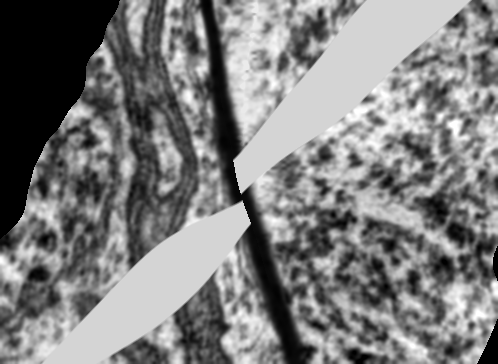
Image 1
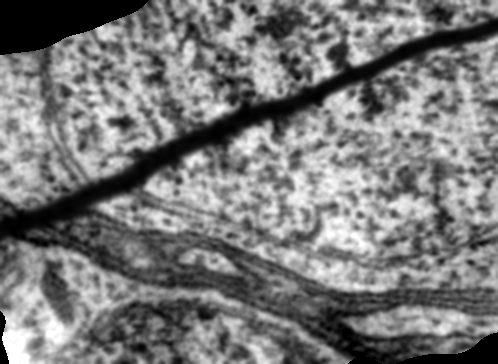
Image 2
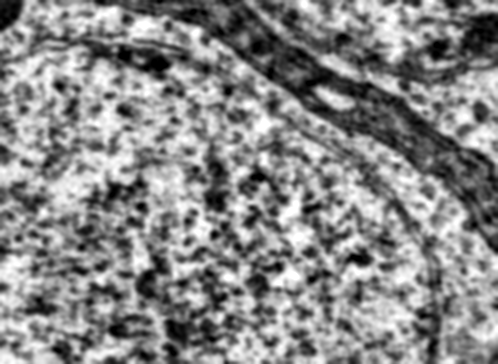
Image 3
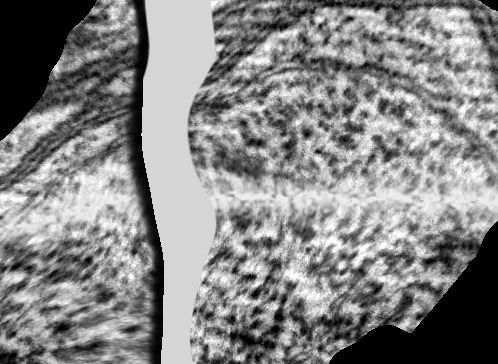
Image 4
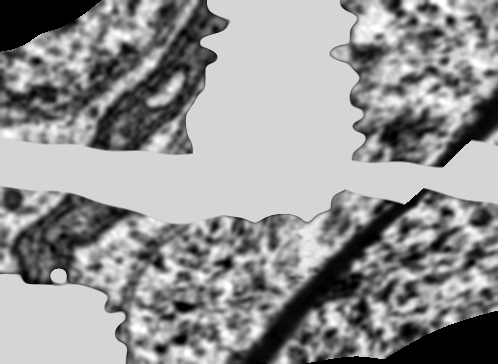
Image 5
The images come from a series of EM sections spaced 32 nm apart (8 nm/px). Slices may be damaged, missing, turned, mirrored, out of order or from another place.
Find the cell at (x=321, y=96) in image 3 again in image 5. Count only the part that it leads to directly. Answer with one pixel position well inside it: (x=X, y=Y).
(x=162, y=98)

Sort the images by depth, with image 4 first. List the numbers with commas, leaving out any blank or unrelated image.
4, 1, 2, 5, 3

